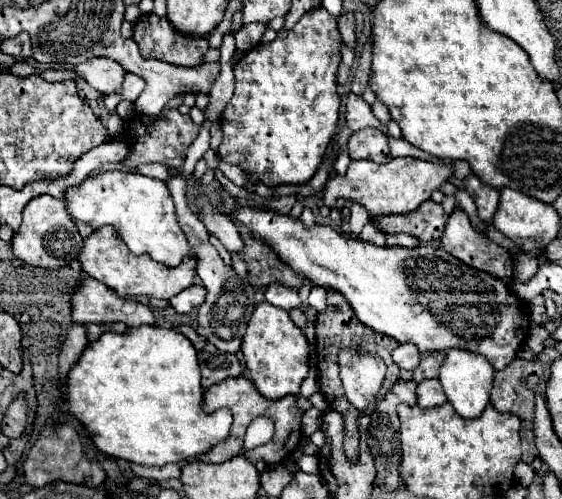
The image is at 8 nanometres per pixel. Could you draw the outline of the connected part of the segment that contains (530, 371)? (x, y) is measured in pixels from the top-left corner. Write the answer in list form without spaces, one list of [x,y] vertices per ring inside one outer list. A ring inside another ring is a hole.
[[[515,359],[509,367],[495,373],[493,391],[491,391],[491,403],[501,413],[511,413],[521,419],[521,449],[523,449],[523,461],[531,463],[537,457],[537,447],[533,443],[533,395],[543,385],[543,363],[539,361],[525,361]]]

